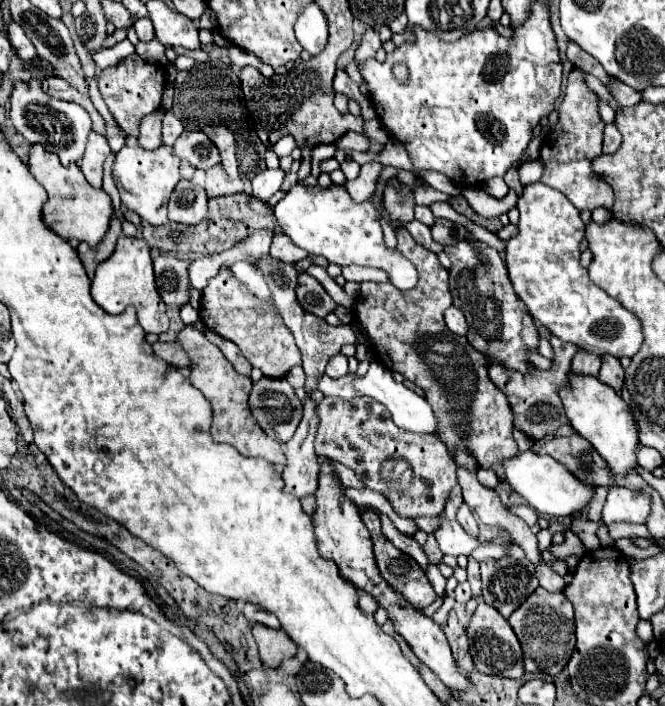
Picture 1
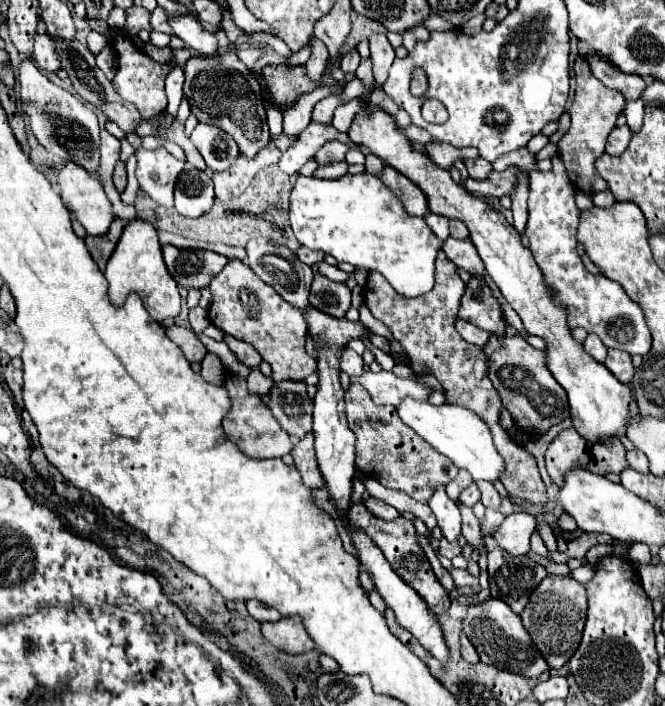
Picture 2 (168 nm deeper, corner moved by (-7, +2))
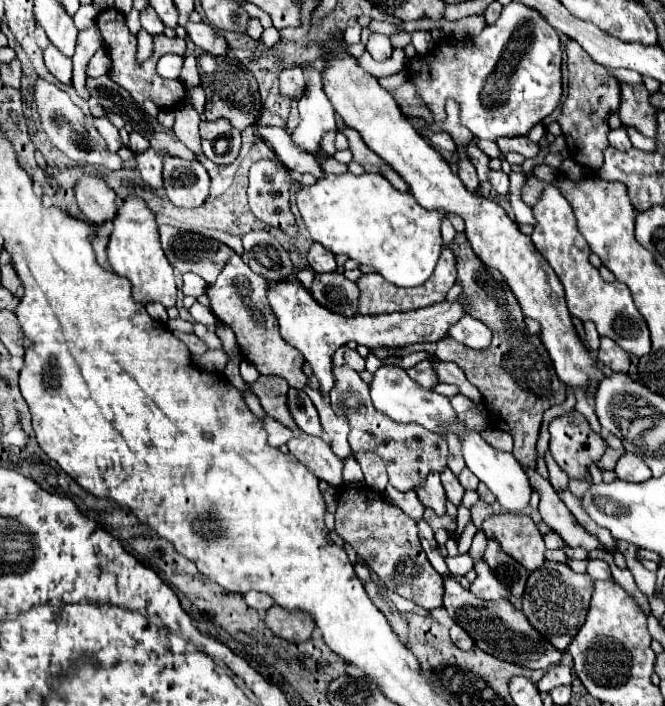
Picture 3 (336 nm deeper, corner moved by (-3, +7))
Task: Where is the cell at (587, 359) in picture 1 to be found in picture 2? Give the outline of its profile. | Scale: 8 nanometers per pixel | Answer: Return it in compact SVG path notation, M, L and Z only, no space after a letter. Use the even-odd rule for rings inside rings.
M588 334L588 338L584 340L584 348L586 348L586 352L588 352L594 360L604 362L604 358L606 358L606 346L602 344L602 340L600 340L596 334Z

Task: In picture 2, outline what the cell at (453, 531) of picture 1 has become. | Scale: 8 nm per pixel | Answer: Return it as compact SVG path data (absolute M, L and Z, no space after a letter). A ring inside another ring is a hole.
M436 486L432 498L428 500L428 506L432 508L438 526L442 528L442 534L448 542L456 542L460 534L460 510L452 498L448 498L444 486Z

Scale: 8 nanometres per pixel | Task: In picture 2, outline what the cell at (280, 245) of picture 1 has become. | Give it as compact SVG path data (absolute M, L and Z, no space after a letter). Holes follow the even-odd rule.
M302 246L302 248L296 252L296 256L298 256L304 264L308 264L308 266L314 266L314 264L318 264L318 262L324 260L324 254L322 254L322 252L310 250L310 248L306 248L306 246Z

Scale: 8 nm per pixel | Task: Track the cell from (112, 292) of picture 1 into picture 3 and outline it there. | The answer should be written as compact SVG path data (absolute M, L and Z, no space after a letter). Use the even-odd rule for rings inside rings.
M130 195L124 199L118 215L114 219L114 231L108 243L108 263L116 275L130 279L136 301L140 303L162 303L166 309L176 305L176 283L172 267L160 247L158 227L154 221L154 213L146 207L144 199Z

